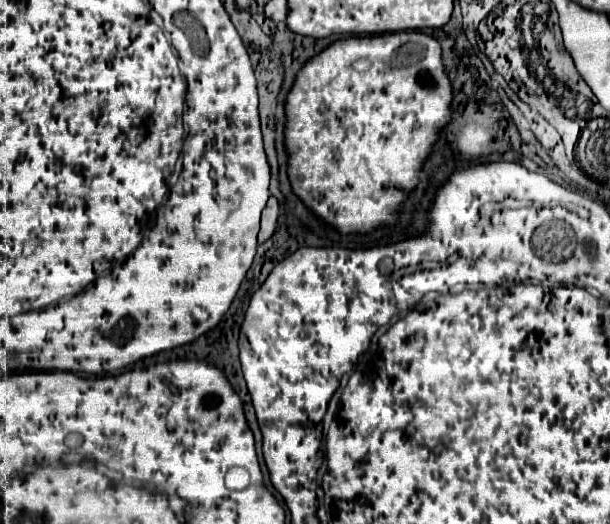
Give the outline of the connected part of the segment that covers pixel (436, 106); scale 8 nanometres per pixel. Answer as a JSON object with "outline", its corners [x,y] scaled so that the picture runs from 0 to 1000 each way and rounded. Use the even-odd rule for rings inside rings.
{"outline":[[[666,57],[666,61],[631,61],[626,65],[602,67],[572,67],[554,74],[544,88],[538,88],[528,103],[515,107],[485,145],[485,156],[472,179],[472,195],[469,195],[469,218],[472,218],[472,233],[469,233],[469,282],[475,294],[472,305],[472,340],[479,351],[479,363],[495,378],[495,385],[528,420],[534,420],[538,427],[551,431],[557,443],[603,443],[613,431],[626,427],[626,424],[643,424],[646,408],[652,401],[652,393],[662,385],[666,378],[666,363],[682,355],[685,344],[685,324],[689,313],[695,309],[695,302],[708,290],[708,275],[718,263],[721,248],[738,233],[738,195],[741,195],[741,172],[738,172],[738,153],[728,141],[728,126],[725,126],[725,99],[721,99],[721,84],[695,65],[695,61],[679,61],[679,57]],[[590,111],[603,111],[610,118],[610,130],[597,141],[584,137],[577,130],[577,122]]]}

